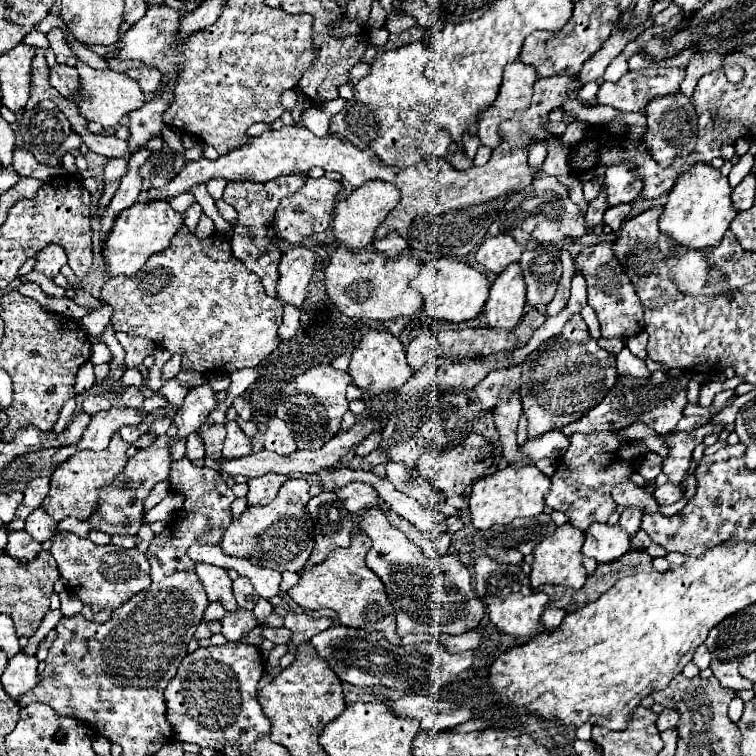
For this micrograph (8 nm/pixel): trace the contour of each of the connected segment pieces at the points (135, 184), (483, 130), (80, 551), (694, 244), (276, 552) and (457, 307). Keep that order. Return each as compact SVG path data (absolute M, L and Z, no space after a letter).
M140 150L140 152L136 152L128 160L128 172L122 176L120 186L118 186L118 192L114 194L114 198L108 204L108 208L102 212L102 238L110 232L114 218L122 210L126 210L126 208L130 208L132 204L138 202L138 196L140 196L140 190L142 190L142 180L138 176L138 168L140 168L140 164L146 162L148 156L150 156L148 150Z
M512 62L504 68L500 92L492 106L480 112L478 138L484 146L496 148L500 144L498 124L514 116L514 112L528 108L532 98L532 86L536 82L536 72L524 62Z
M58 532L54 536L50 552L58 562L60 574L68 580L68 590L76 594L84 604L92 604L96 612L104 608L116 610L134 594L150 586L150 564L146 556L136 548L126 550L114 544L96 546L88 538L80 538L70 532Z
M694 164L688 172L684 172L674 188L668 192L662 216L660 216L660 232L672 238L676 244L688 248L708 248L720 244L724 232L728 230L730 222L738 214L730 202L730 184L728 180L714 170L710 164Z
M288 478L278 496L266 506L248 506L240 518L234 518L226 528L222 538L222 550L228 556L238 558L258 558L266 568L278 572L300 572L314 550L314 530L312 518L306 510L310 500L308 482L300 478Z
M438 258L423 263L420 274L410 282L410 286L422 294L424 310L430 318L448 320L448 322L462 322L482 312L490 290L490 282L482 272L452 258Z

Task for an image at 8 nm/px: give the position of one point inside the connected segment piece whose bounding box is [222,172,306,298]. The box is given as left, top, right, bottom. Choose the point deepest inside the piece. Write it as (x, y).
(254, 240)

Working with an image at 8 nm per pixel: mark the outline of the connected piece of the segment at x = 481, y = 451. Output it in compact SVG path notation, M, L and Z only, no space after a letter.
M468 434L462 444L454 446L454 448L424 452L416 460L416 470L420 472L420 476L424 480L428 480L434 488L442 490L446 496L462 494L466 490L466 486L470 486L478 478L482 478L488 472L488 468L492 468L492 466L494 466L494 456L492 456L488 440L482 434Z

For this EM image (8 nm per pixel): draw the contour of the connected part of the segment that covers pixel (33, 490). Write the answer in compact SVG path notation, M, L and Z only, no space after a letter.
M34 478L34 480L30 480L28 488L24 490L24 500L18 506L16 516L26 520L42 504L42 500L48 496L48 492L50 492L50 480L48 478Z

